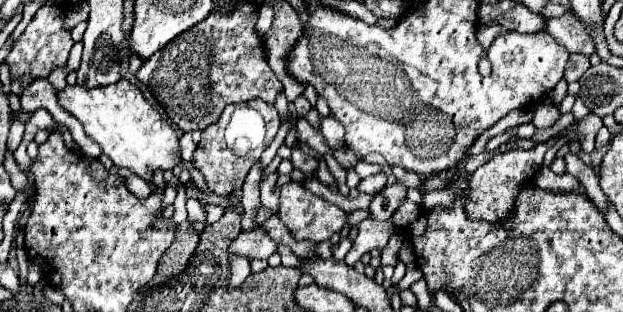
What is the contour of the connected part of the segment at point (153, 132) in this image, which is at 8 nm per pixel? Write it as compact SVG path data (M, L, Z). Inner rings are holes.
M122 78L114 86L96 88L68 84L56 94L60 106L82 122L86 136L90 136L116 166L130 168L134 174L150 182L156 168L168 170L182 162L174 128L162 120L160 112L144 98L142 90L130 80Z

